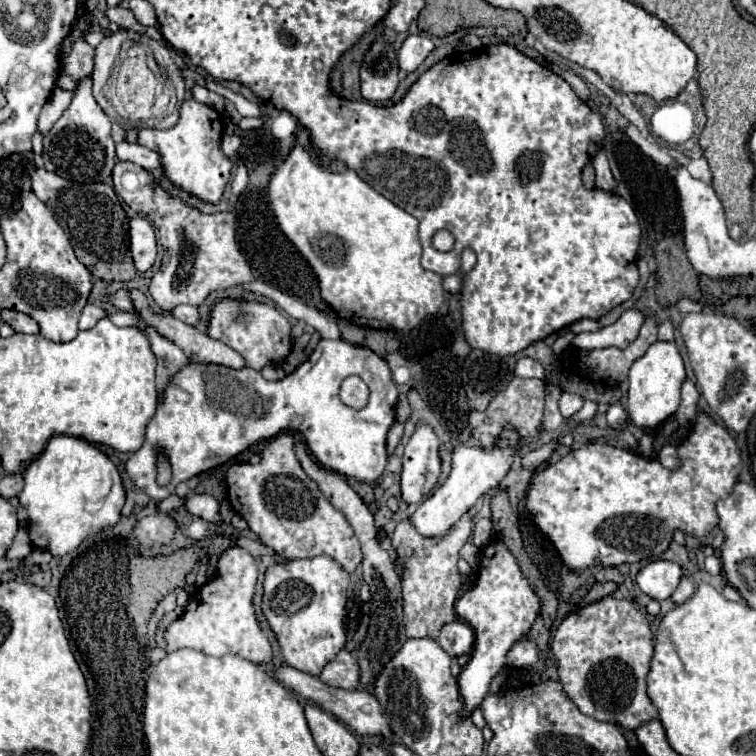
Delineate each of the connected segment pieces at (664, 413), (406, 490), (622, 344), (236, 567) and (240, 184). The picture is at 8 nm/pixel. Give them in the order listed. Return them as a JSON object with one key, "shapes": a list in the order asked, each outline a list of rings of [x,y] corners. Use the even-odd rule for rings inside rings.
{"shapes":[[[[654,342],[648,352],[638,358],[630,368],[630,388],[628,388],[628,416],[632,424],[644,432],[654,432],[670,416],[676,414],[680,406],[680,386],[686,378],[684,360],[674,342]]],[[[420,424],[404,448],[402,460],[402,500],[406,504],[420,502],[428,492],[426,482],[432,476],[432,488],[440,476],[438,438],[430,424]]],[[[626,310],[614,324],[600,328],[596,332],[582,332],[578,334],[572,344],[582,350],[596,350],[596,348],[608,348],[616,346],[624,350],[638,338],[638,330],[642,328],[642,322],[646,320],[646,314],[640,310]]],[[[230,546],[218,556],[216,576],[208,580],[196,596],[190,598],[184,614],[174,620],[166,632],[166,652],[174,652],[180,648],[194,648],[208,656],[226,656],[236,654],[252,664],[272,664],[274,650],[268,636],[262,632],[260,622],[256,618],[256,608],[252,604],[258,582],[258,564],[254,556],[240,546]]],[[[236,156],[236,162],[238,162],[238,170],[236,170],[236,176],[234,176],[234,180],[232,180],[232,192],[238,196],[238,194],[244,190],[246,182],[248,182],[248,174],[246,174],[246,168],[244,168],[244,164],[240,162],[238,156]]]]}

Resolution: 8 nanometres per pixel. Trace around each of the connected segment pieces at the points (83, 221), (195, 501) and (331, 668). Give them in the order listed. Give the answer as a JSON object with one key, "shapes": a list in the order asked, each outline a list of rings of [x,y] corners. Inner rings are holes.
{"shapes":[[[[38,168],[32,174],[32,190],[34,194],[52,208],[58,224],[70,236],[74,252],[82,264],[88,266],[92,276],[118,282],[132,280],[136,276],[136,268],[130,256],[130,240],[128,240],[128,216],[120,206],[118,196],[108,184],[86,184],[86,188],[76,186],[74,182],[60,178],[54,172]]],[[[194,494],[192,498],[186,500],[186,508],[190,514],[212,522],[212,524],[222,524],[222,516],[220,516],[220,504],[214,496],[210,494]]],[[[340,650],[334,656],[334,660],[330,660],[324,666],[324,670],[318,674],[318,678],[332,688],[354,690],[354,688],[358,688],[358,662],[350,652]]]]}

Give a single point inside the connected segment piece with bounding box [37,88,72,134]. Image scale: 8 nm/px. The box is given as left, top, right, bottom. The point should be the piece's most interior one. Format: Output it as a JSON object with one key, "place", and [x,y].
{"place":[58,102]}

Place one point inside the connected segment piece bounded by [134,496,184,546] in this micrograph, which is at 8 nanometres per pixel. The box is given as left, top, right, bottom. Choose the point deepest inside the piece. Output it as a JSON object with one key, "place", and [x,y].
{"place":[159,529]}

